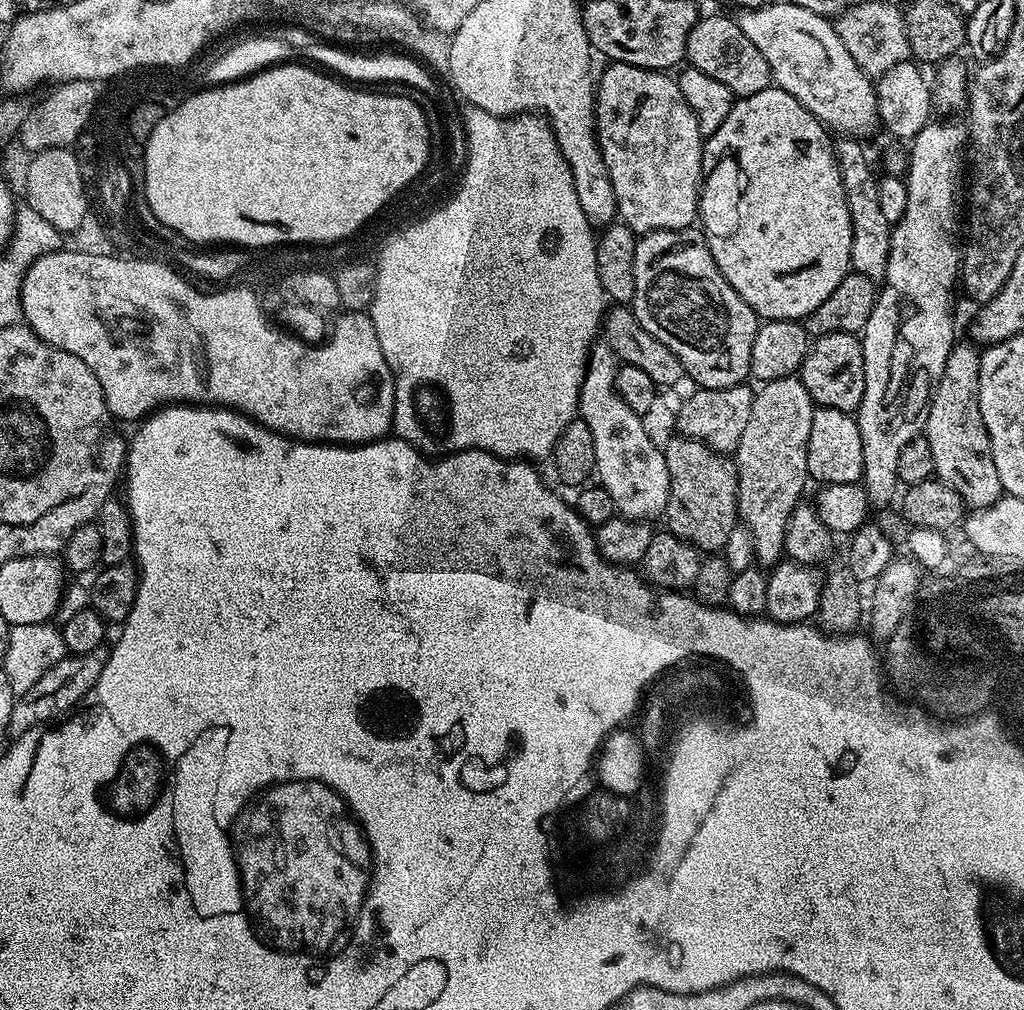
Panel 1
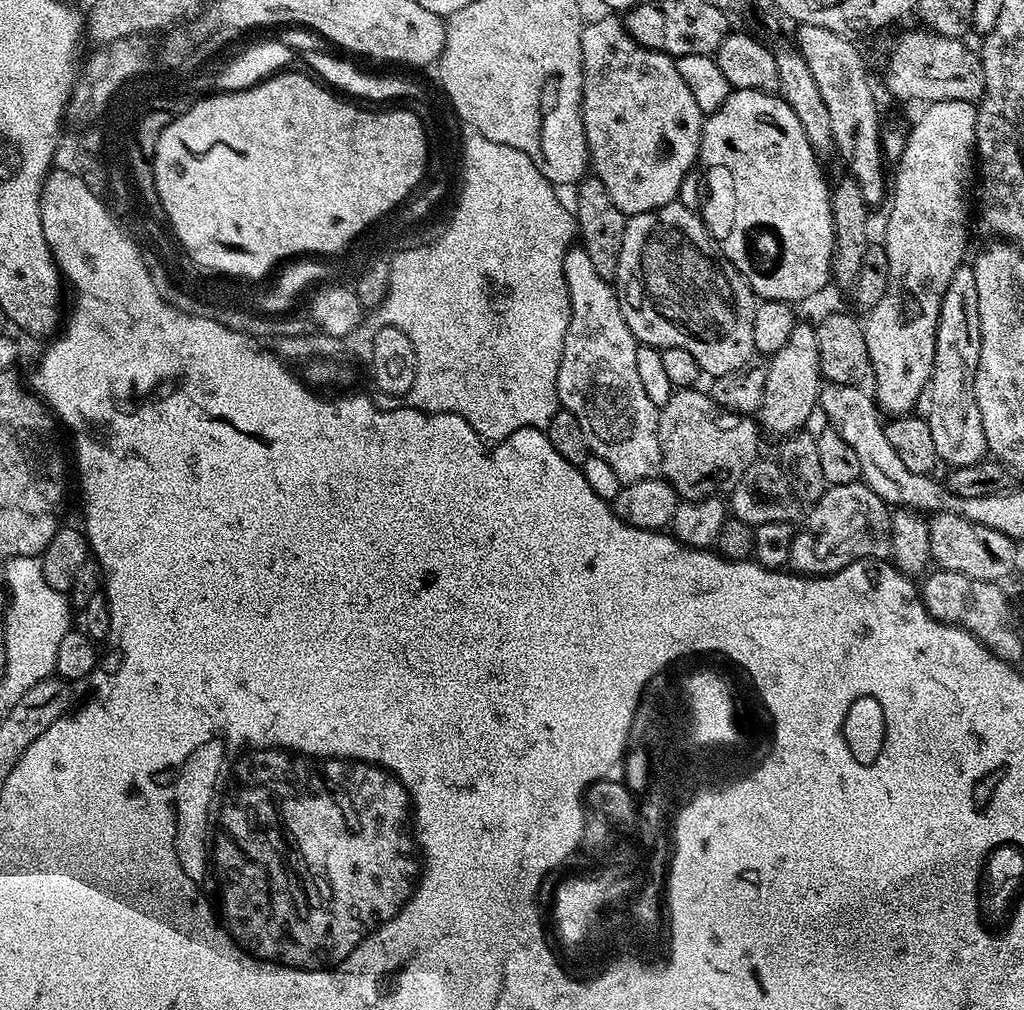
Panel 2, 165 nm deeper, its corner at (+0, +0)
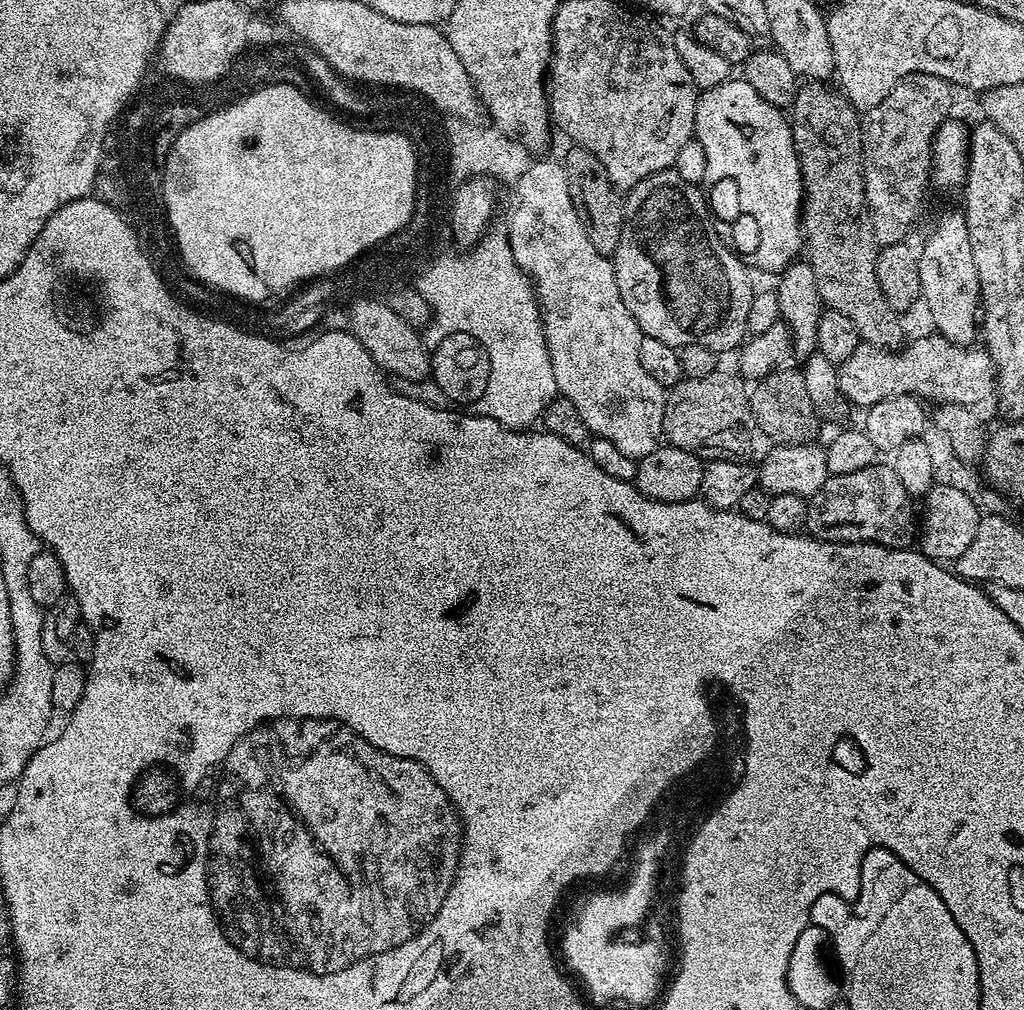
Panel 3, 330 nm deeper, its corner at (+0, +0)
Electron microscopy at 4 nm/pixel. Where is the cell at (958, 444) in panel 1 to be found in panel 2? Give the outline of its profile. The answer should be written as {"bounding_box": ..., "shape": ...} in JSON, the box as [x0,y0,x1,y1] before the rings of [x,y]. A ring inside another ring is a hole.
{"bounding_box":[926,266,988,467],"shape":[[[961,266],[950,280],[939,308],[935,338],[935,370],[928,390],[931,398],[926,419],[933,435],[937,457],[949,467],[974,465],[985,459],[988,443],[981,411],[975,397],[974,378],[981,358],[981,323],[978,319],[978,290],[970,266]]]}

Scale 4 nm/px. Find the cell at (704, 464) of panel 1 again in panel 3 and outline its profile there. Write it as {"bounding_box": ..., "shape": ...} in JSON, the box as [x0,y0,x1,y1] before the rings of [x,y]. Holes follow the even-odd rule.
{"bounding_box":[663,370,758,461],"shape":[[[718,370],[714,374],[706,374],[706,378],[685,378],[679,380],[673,388],[667,389],[664,398],[664,434],[663,439],[667,441],[673,448],[681,448],[687,452],[694,452],[699,454],[705,461],[709,460],[744,460],[747,457],[748,443],[752,439],[757,439],[758,429],[756,427],[756,419],[750,410],[750,402],[748,401],[749,389],[746,387],[745,381],[739,375]]]}

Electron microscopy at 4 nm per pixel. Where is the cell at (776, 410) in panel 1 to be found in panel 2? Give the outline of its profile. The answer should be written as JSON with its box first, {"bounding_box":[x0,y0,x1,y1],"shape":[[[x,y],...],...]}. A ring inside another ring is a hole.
{"bounding_box":[758,322,822,438],"shape":[[[798,322],[790,330],[786,346],[778,350],[767,361],[766,390],[762,394],[762,406],[758,413],[758,424],[765,433],[775,438],[791,436],[803,429],[804,424],[816,412],[822,387],[820,359],[818,358],[818,334],[810,323]]]}

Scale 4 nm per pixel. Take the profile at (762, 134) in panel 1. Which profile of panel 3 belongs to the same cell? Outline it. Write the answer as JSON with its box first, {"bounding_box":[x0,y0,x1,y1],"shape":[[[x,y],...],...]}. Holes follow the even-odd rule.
{"bounding_box":[694,78,804,274],"shape":[[[730,78],[726,82],[722,82],[713,88],[703,89],[696,97],[696,130],[694,133],[695,143],[700,143],[699,151],[702,156],[712,156],[712,168],[724,168],[724,172],[732,172],[732,180],[738,182],[738,190],[740,192],[740,200],[744,200],[744,208],[748,208],[748,212],[752,212],[752,216],[756,216],[756,220],[760,220],[760,228],[755,233],[760,240],[756,244],[756,249],[752,252],[753,269],[761,268],[764,272],[773,272],[779,274],[797,259],[796,256],[801,255],[804,248],[804,230],[802,227],[802,185],[800,183],[800,165],[796,163],[796,151],[794,150],[794,138],[792,137],[792,125],[789,117],[783,111],[774,106],[770,106],[770,102],[766,102],[766,98],[758,95],[758,90],[754,90],[754,86],[750,86],[750,82],[746,82],[743,78]]]}

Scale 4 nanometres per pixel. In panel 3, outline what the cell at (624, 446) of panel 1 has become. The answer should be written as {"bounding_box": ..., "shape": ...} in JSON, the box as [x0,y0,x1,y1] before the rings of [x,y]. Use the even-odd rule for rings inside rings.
{"bounding_box":[506,159,666,462],"shape":[[[533,159],[529,169],[511,185],[512,201],[508,204],[508,228],[506,235],[514,262],[532,281],[536,303],[540,306],[540,321],[548,343],[550,366],[554,366],[554,382],[559,395],[570,398],[578,409],[582,422],[595,438],[606,438],[630,454],[637,462],[654,449],[661,447],[664,434],[664,398],[666,389],[642,367],[638,358],[638,346],[642,346],[644,333],[638,322],[626,310],[622,294],[618,290],[615,263],[609,257],[598,254],[586,238],[586,230],[570,202],[570,186],[566,186],[566,170],[563,163]]]}

